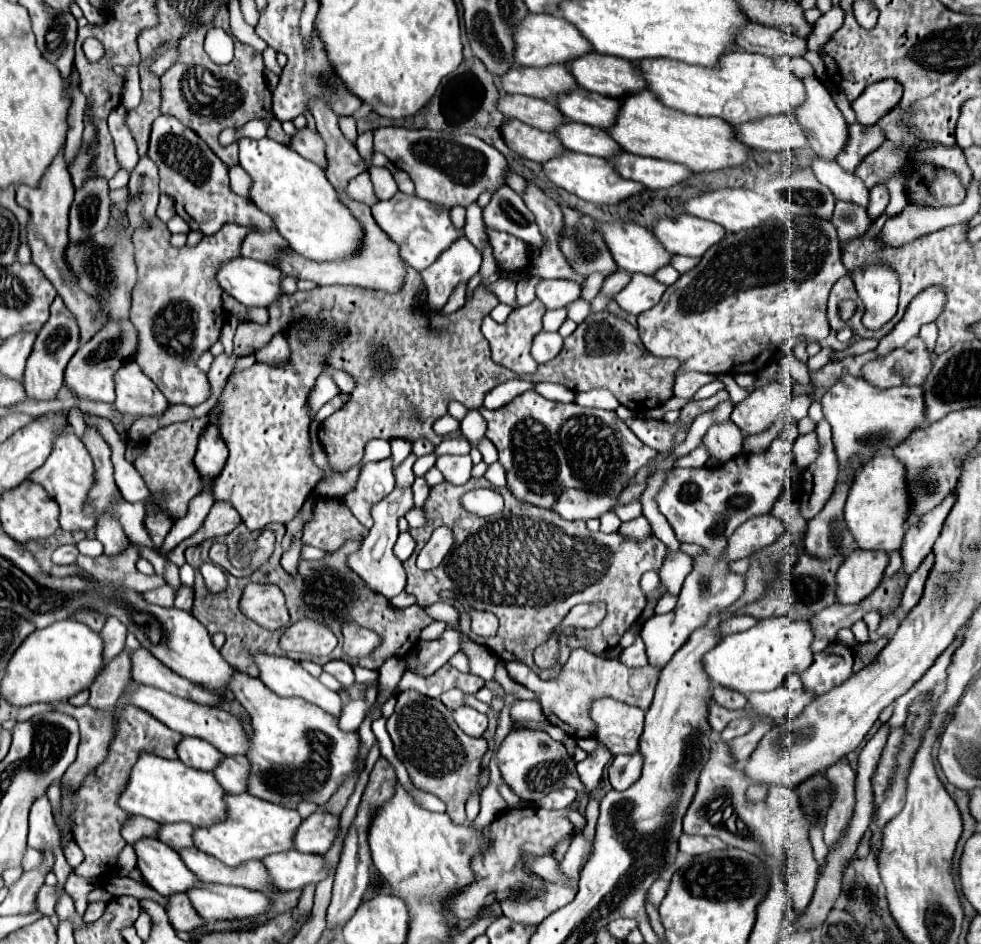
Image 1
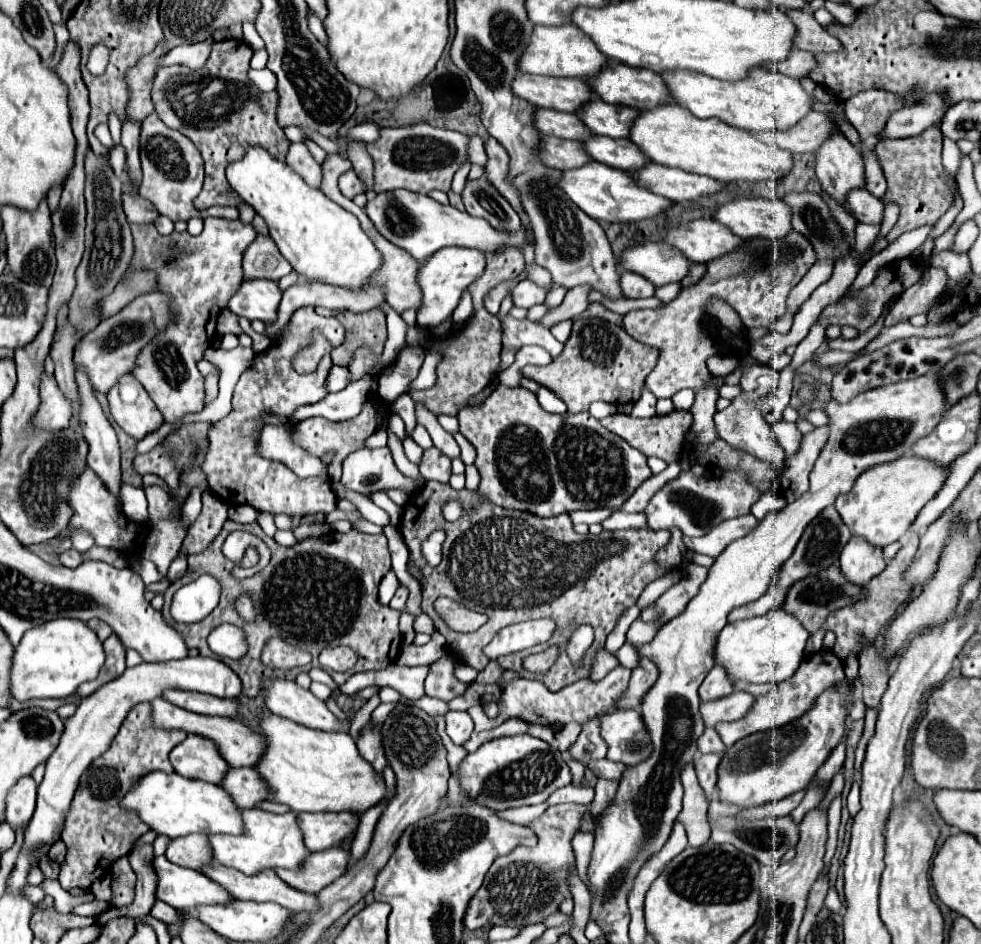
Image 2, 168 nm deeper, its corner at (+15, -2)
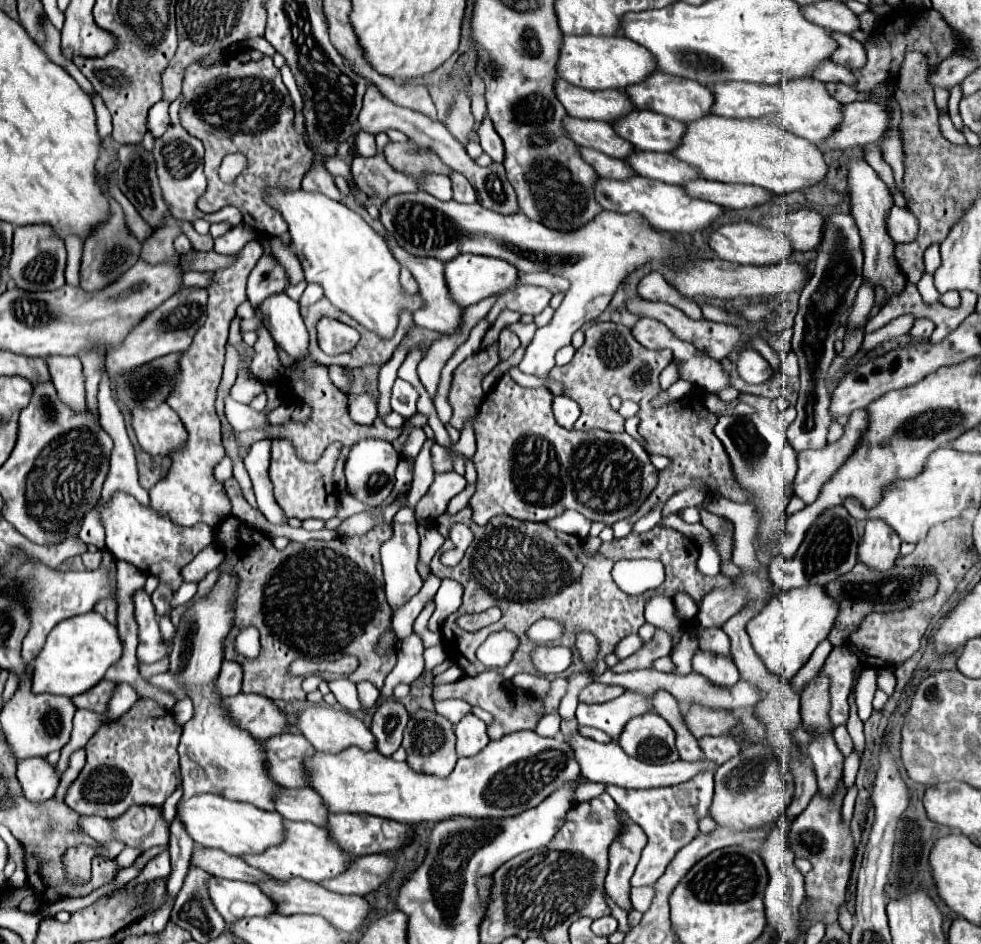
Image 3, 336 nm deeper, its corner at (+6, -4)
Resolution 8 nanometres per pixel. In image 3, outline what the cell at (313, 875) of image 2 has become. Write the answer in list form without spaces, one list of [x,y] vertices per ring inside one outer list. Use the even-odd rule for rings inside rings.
[[[372,854],[362,856],[352,862],[352,868],[342,872],[340,876],[322,882],[328,890],[340,892],[340,894],[360,894],[368,896],[374,892],[380,884],[384,884],[392,872],[396,870],[396,860],[388,854]]]

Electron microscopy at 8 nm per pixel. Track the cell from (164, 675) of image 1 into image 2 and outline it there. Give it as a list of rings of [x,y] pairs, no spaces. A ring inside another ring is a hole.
[[[169,688],[169,690],[163,692],[163,698],[173,702],[175,706],[181,706],[181,708],[185,708],[189,712],[197,712],[197,714],[225,716],[225,718],[233,718],[237,714],[237,700],[217,698],[217,696],[211,696],[211,694]]]

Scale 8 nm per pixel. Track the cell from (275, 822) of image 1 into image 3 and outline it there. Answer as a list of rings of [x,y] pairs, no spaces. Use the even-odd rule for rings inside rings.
[[[286,820],[286,842],[282,846],[274,846],[262,854],[246,856],[246,864],[260,868],[262,872],[274,876],[276,880],[288,878],[304,878],[310,882],[322,882],[334,878],[350,868],[350,860],[354,860],[348,852],[340,850],[336,842],[332,842],[326,828],[318,828],[310,822],[288,822]]]

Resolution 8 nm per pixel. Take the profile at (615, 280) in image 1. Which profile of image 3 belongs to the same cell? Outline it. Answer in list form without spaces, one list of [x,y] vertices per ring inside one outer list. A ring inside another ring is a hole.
[[[518,322],[518,324],[514,324],[514,328],[512,328],[512,330],[518,334],[518,338],[520,338],[522,346],[526,348],[526,346],[530,344],[530,340],[532,340],[534,332],[536,332],[536,324],[522,324],[522,322]]]

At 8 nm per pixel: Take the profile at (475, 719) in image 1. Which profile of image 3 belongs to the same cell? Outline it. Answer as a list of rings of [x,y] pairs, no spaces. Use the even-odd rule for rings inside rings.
[[[466,714],[458,724],[456,724],[456,752],[458,756],[476,756],[486,744],[490,742],[486,734],[486,724],[472,716]]]

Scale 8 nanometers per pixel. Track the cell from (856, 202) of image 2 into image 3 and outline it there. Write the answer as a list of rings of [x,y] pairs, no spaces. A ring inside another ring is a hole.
[[[892,206],[888,214],[888,234],[894,238],[894,242],[914,242],[918,236],[918,220],[910,210]]]

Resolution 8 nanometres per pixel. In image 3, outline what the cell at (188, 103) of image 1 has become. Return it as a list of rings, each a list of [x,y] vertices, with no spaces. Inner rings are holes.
[[[244,48],[234,58],[226,60],[226,66],[214,66],[204,70],[190,66],[184,76],[184,104],[180,110],[182,126],[206,148],[204,172],[208,188],[198,200],[202,212],[218,212],[224,206],[236,206],[252,218],[252,228],[268,236],[284,236],[288,232],[282,214],[266,204],[264,194],[268,188],[298,190],[306,168],[310,166],[310,150],[304,138],[294,130],[294,106],[290,92],[286,90],[280,70],[270,56]],[[240,152],[248,158],[248,170],[236,180],[234,186],[226,184],[218,176],[218,168],[226,154]]]

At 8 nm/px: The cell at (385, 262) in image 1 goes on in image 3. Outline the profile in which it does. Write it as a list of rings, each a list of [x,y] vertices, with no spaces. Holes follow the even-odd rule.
[[[394,244],[392,254],[394,254],[394,258],[402,266],[406,266],[412,272],[412,276],[416,278],[416,282],[420,286],[420,294],[422,294],[422,298],[426,302],[426,306],[414,314],[414,324],[416,326],[424,326],[428,330],[436,330],[438,334],[454,334],[458,330],[458,326],[462,324],[464,306],[456,304],[452,300],[452,296],[450,296],[450,290],[448,290],[446,278],[444,278],[444,262],[438,262],[434,258],[418,258],[418,256],[412,256],[406,250],[402,250],[398,244]]]

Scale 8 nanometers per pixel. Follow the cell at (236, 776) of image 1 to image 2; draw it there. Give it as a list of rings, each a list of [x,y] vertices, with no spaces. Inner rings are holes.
[[[229,768],[221,786],[239,808],[251,808],[265,798],[265,784],[255,768]]]

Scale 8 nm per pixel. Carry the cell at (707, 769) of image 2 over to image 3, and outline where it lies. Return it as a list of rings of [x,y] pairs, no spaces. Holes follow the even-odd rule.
[[[698,774],[698,778],[692,778],[690,782],[670,788],[634,790],[622,786],[608,786],[606,792],[610,792],[620,810],[624,810],[648,836],[648,844],[642,850],[642,858],[630,880],[634,886],[648,886],[654,884],[664,874],[674,854],[696,838],[698,820],[708,816],[708,808],[714,796],[714,774]]]

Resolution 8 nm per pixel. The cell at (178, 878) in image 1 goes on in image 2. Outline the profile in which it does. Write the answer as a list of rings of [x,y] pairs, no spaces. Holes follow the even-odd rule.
[[[155,856],[153,868],[157,874],[155,896],[173,908],[193,910],[201,904],[223,904],[233,900],[223,888],[217,888],[217,884],[197,870],[181,868],[165,856]]]

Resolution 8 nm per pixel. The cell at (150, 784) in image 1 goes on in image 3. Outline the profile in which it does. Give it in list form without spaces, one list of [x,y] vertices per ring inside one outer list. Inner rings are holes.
[[[202,794],[198,798],[190,798],[178,804],[178,812],[182,822],[188,828],[192,840],[206,848],[218,848],[232,856],[248,856],[260,854],[270,846],[278,846],[284,842],[284,816],[278,812],[266,812],[256,806],[244,802],[230,802],[228,798],[220,798],[216,794]]]

